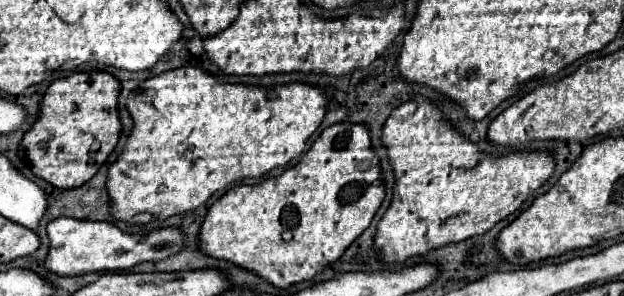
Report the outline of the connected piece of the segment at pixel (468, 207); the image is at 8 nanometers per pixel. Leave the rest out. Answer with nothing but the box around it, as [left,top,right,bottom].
[374,97,554,263]

